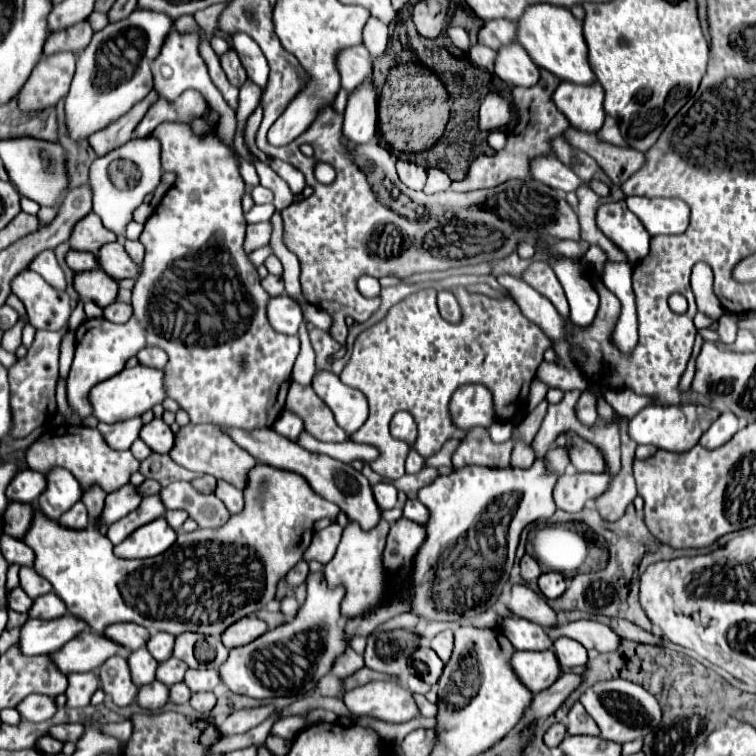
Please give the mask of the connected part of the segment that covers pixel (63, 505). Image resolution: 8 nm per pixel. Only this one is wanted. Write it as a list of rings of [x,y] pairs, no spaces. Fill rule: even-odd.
[[[51,471],[51,475],[47,475],[47,491],[39,497],[41,511],[51,519],[59,519],[59,515],[81,499],[81,493],[73,475],[67,475],[67,471]]]

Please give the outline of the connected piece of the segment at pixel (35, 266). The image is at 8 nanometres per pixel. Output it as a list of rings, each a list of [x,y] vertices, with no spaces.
[[[43,251],[43,253],[39,253],[39,255],[29,263],[27,269],[39,273],[51,287],[55,287],[55,289],[59,289],[59,291],[65,291],[65,277],[63,277],[63,271],[61,271],[61,267],[59,267],[53,251]]]

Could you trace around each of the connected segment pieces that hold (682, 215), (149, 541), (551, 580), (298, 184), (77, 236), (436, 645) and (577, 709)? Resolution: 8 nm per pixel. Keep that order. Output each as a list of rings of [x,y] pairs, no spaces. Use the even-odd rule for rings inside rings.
[[[625,197],[631,213],[639,217],[649,235],[679,235],[689,225],[689,207],[671,197]]]
[[[159,517],[145,527],[139,527],[131,533],[123,543],[115,545],[115,555],[121,559],[147,559],[155,557],[163,551],[167,551],[177,539],[175,529],[165,521],[165,517]]]
[[[543,573],[539,577],[539,589],[547,599],[555,599],[565,591],[565,577],[561,573]]]
[[[273,159],[269,165],[271,165],[271,169],[273,169],[281,179],[285,179],[285,181],[289,183],[289,187],[291,187],[293,193],[301,193],[301,191],[303,191],[303,187],[305,187],[305,177],[303,177],[303,173],[301,173],[299,169],[295,169],[293,165],[289,165],[289,163],[285,163],[285,161],[279,161],[279,159]]]
[[[91,211],[91,215],[85,215],[81,219],[81,223],[75,223],[73,231],[71,231],[71,239],[69,245],[71,249],[79,249],[79,251],[91,251],[93,255],[97,255],[97,251],[105,245],[115,241],[115,233],[109,231],[107,227],[103,227],[101,219]]]
[[[449,629],[437,633],[437,635],[431,639],[429,647],[431,647],[443,661],[447,661],[447,659],[451,657],[451,651],[453,651],[453,633],[451,633]]]
[[[579,701],[571,707],[567,715],[567,731],[569,735],[599,735],[597,723],[587,715]]]

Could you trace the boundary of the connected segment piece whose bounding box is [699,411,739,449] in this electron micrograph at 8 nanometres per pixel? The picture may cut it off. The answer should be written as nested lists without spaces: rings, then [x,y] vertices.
[[[723,413],[707,431],[705,435],[699,439],[699,445],[703,445],[705,449],[717,449],[721,445],[725,445],[735,433],[739,431],[737,427],[737,417],[733,413]]]

